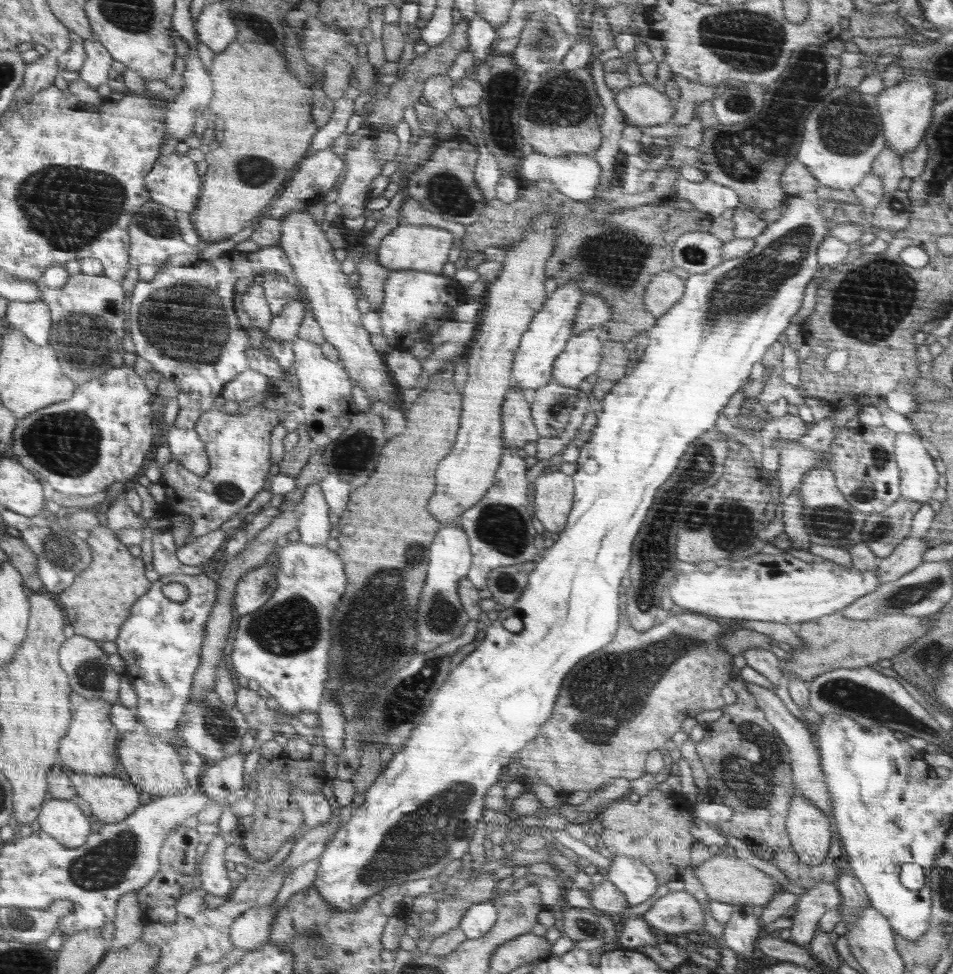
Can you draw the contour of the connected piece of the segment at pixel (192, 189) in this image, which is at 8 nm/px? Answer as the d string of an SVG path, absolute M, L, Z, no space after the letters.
M188 153L162 155L147 176L153 200L192 216L205 189L204 176L198 174L196 163Z

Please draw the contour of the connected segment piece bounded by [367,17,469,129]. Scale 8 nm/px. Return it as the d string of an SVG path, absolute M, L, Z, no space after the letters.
M462 17L460 23L453 26L451 33L438 46L430 46L424 54L421 54L410 61L410 64L405 68L401 79L391 84L386 99L381 101L378 100L371 111L370 116L367 117L372 128L381 129L382 126L388 125L390 129L395 129L396 125L404 121L404 108L406 108L406 106L413 106L419 102L418 98L423 95L424 83L430 77L447 74L458 54L468 50L468 28L468 22L464 21Z

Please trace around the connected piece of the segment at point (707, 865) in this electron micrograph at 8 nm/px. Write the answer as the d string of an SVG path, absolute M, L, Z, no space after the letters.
M713 855L700 866L694 866L693 870L709 901L720 901L731 905L750 903L755 907L763 906L764 908L776 893L787 891L774 878L760 872L736 856Z

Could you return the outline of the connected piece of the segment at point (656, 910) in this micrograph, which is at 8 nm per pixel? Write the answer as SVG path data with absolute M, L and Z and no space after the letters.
M686 890L660 897L643 917L651 927L678 936L682 936L682 932L700 932L704 926L702 908Z

